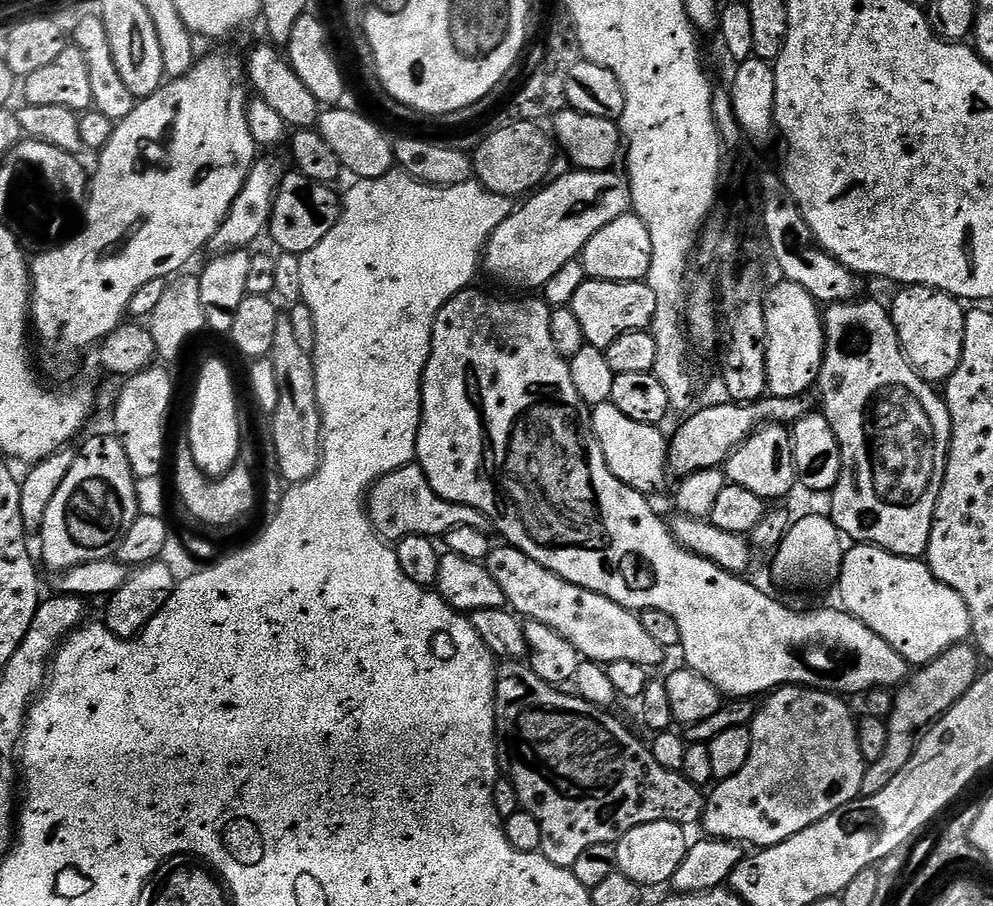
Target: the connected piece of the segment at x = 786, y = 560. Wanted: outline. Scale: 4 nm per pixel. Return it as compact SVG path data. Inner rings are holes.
M824 513L797 517L786 538L774 550L772 576L775 582L786 588L800 588L806 582L812 588L837 583L846 551L842 542L844 543L842 533L829 515Z

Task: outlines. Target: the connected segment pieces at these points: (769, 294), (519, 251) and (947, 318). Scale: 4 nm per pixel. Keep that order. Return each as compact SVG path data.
M785 279L779 283L769 287L764 298L768 392L778 398L794 398L817 387L824 361L824 318L821 305L806 289Z
M568 170L565 176L560 176L556 181L545 183L539 190L531 193L523 201L524 204L517 207L510 215L500 223L494 230L494 234L482 253L482 268L483 271L488 271L490 275L497 276L500 280L505 280L508 284L517 284L520 288L536 288L543 289L546 282L550 282L550 278L554 278L554 274L558 274L558 270L562 270L562 266L566 266L571 260L577 259L580 253L583 252L586 242L590 242L590 238L594 238L594 234L598 234L598 230L602 230L602 226L610 226L610 222L614 222L614 218L625 215L629 211L632 202L632 189L623 175L615 176L615 171L609 170L606 172L581 172L579 170Z
M924 284L904 286L897 292L900 293L890 303L890 311L904 356L929 384L936 386L939 380L948 381L958 370L958 362L962 362L965 305L950 293Z

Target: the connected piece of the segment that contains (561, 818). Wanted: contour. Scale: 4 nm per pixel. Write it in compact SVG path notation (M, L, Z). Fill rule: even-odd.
M504 662L496 669L496 739L503 759L504 756L508 759L506 776L507 779L512 781L514 790L518 794L521 809L534 814L534 818L538 818L538 827L542 829L540 852L547 860L554 862L554 866L559 868L572 869L574 862L578 862L579 856L586 850L590 850L590 846L615 844L634 826L642 826L646 822L662 822L663 820L691 826L691 824L699 825L704 819L706 796L701 785L690 782L680 772L666 770L666 766L658 766L658 758L654 758L649 745L645 741L643 744L630 729L624 728L622 721L615 720L610 713L612 712L605 710L603 707L596 707L595 704L584 700L580 695L571 694L571 696L567 696L564 690L548 684L542 678L538 678L538 674L533 672L527 663Z

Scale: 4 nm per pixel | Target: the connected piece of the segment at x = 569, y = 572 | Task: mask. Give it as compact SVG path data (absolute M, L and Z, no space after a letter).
M465 290L450 298L436 315L432 327L432 349L424 367L424 383L422 390L422 410L420 411L420 429L416 439L415 463L426 474L430 486L444 500L455 504L465 504L482 513L493 529L505 536L507 543L513 548L522 550L534 562L541 564L546 570L566 578L566 582L574 582L586 590L594 590L594 594L602 594L610 598L610 602L618 602L618 606L630 609L637 614L649 612L657 608L662 614L670 614L674 622L678 622L680 631L680 648L684 652L683 663L693 668L706 682L710 682L724 698L752 698L771 693L785 686L815 688L821 692L834 692L845 698L853 698L861 692L867 694L873 688L896 690L907 681L910 666L886 638L878 638L870 626L858 622L850 613L836 608L820 608L817 612L795 612L784 604L779 604L772 596L767 596L760 588L755 588L743 575L728 572L718 567L714 562L703 560L698 554L682 547L672 534L671 527L652 509L652 504L645 493L626 486L606 466L606 458L602 454L602 446L598 446L598 438L592 429L592 408L578 394L574 386L574 378L570 378L570 363L558 354L554 347L554 337L550 334L550 318L552 308L543 299L537 300L499 300L496 296L487 296L484 292Z

